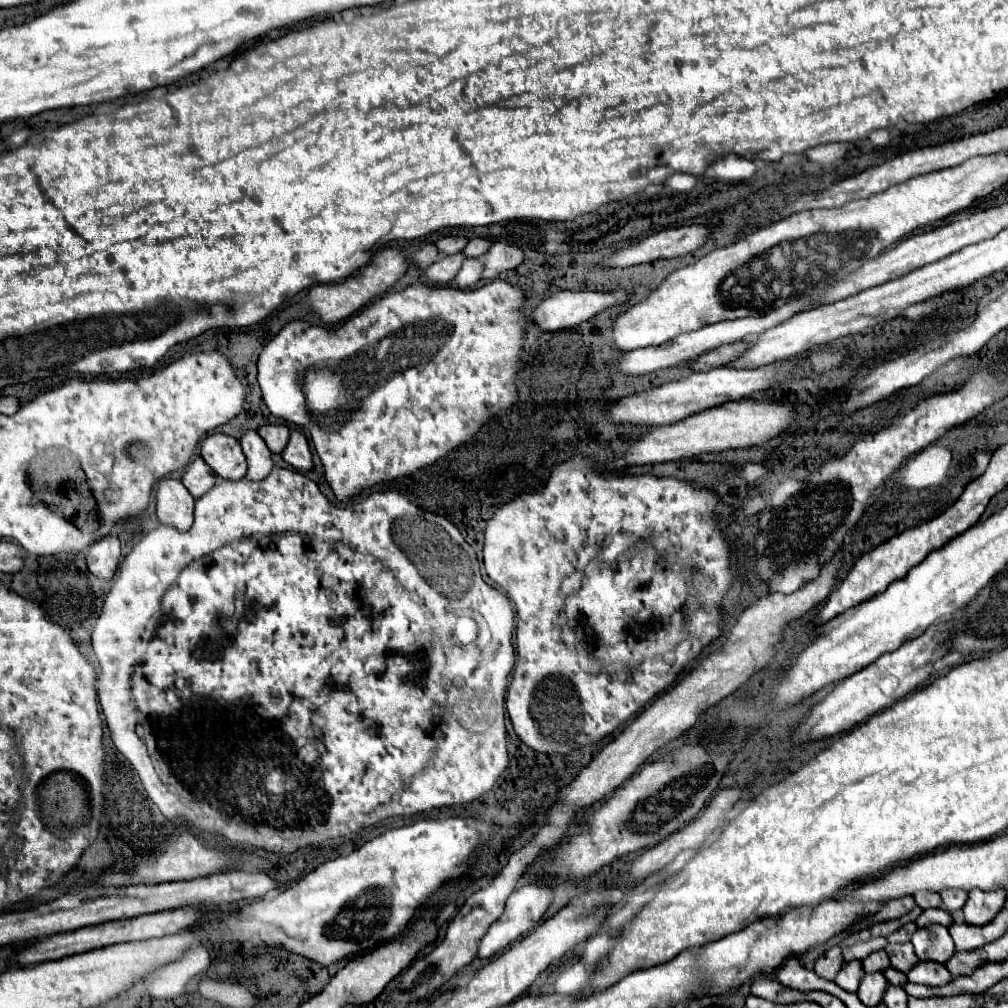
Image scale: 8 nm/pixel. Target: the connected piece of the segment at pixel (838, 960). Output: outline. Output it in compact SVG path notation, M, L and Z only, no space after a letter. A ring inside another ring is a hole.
M835 946L831 950L827 950L821 958L817 958L815 962L815 974L825 978L825 980L835 980L837 976L837 970L841 970L843 966L843 954L841 954L841 948Z

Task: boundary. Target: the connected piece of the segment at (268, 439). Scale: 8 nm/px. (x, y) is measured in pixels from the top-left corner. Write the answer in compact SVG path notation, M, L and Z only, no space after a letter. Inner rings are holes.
M265 424L257 428L257 434L265 440L267 448L273 454L281 454L289 442L289 428L283 424Z

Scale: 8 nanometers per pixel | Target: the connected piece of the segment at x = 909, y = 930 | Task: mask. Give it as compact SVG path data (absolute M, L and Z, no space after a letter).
M907 924L907 926L903 926L901 930L897 930L895 934L891 934L891 936L887 938L887 942L891 942L891 944L903 944L903 942L909 942L909 938L913 936L915 930L917 930L915 924Z

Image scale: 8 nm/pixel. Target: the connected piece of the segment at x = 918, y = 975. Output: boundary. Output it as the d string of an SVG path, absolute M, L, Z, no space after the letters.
M919 962L913 970L907 972L909 982L923 984L923 986L945 986L953 980L949 970L937 962Z

